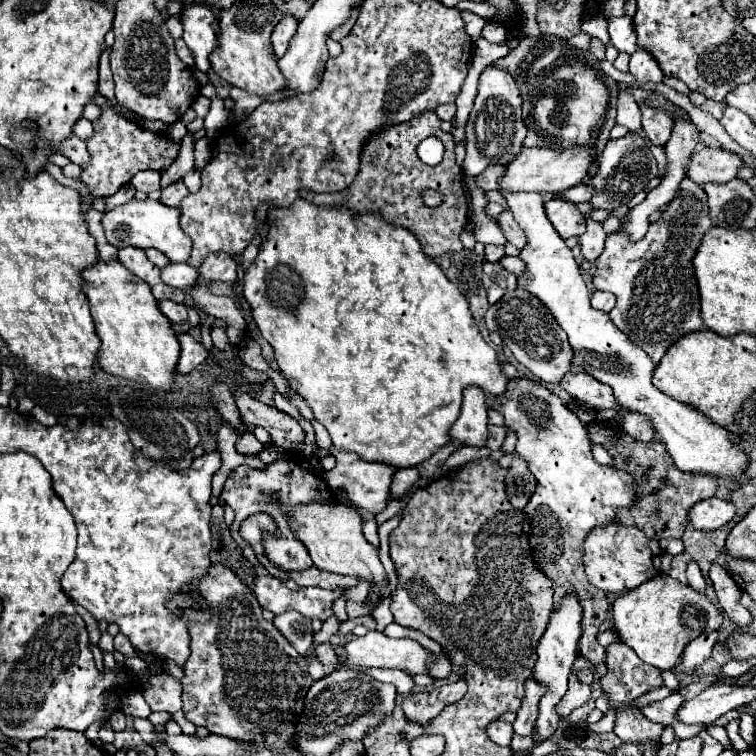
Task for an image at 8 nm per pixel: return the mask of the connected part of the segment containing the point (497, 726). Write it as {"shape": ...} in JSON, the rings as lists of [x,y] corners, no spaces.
{"shape":[[[494,721],[494,723],[490,723],[490,725],[488,725],[486,733],[488,733],[490,741],[494,741],[496,745],[506,745],[506,747],[508,747],[508,745],[510,745],[510,741],[512,741],[514,729],[512,729],[512,725],[510,725],[510,723]]]}

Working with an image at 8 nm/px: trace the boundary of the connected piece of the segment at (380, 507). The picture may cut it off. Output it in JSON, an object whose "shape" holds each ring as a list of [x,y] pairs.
{"shape":[[[312,419],[310,425],[312,425],[314,431],[316,431],[316,441],[318,441],[318,445],[324,447],[324,449],[330,449],[332,455],[336,457],[336,467],[334,467],[332,471],[326,471],[326,473],[324,473],[328,485],[330,485],[332,489],[344,489],[346,495],[348,495],[348,499],[352,501],[352,505],[356,505],[358,509],[366,509],[366,511],[370,511],[372,515],[382,513],[382,511],[386,509],[386,505],[388,505],[388,497],[390,497],[390,493],[388,493],[390,477],[392,477],[392,473],[394,473],[396,469],[392,469],[390,465],[382,465],[382,463],[366,463],[366,461],[362,461],[358,455],[354,455],[354,453],[350,453],[350,451],[334,449],[334,447],[332,447],[332,441],[330,441],[330,437],[328,437],[328,433],[326,433],[326,429],[324,429],[316,419]]]}

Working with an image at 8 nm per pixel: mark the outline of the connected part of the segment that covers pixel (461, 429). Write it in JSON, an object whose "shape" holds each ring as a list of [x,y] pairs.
{"shape":[[[478,387],[464,389],[462,411],[456,423],[450,427],[450,437],[458,439],[468,447],[484,447],[488,437],[488,417],[486,417],[486,395]]]}

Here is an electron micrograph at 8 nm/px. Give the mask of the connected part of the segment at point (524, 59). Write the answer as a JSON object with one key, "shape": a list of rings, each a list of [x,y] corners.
{"shape":[[[540,35],[540,37],[524,37],[518,47],[502,57],[502,61],[494,61],[492,67],[500,67],[510,71],[514,81],[520,85],[520,93],[524,97],[524,123],[528,127],[528,135],[524,139],[524,147],[548,147],[548,149],[570,149],[572,145],[594,147],[596,159],[590,165],[590,175],[598,169],[598,157],[610,139],[610,129],[614,127],[616,105],[612,91],[604,85],[604,81],[596,75],[596,71],[582,61],[564,63],[564,47],[556,41],[556,37]]]}

